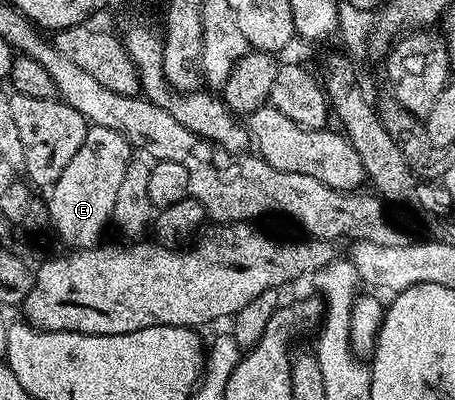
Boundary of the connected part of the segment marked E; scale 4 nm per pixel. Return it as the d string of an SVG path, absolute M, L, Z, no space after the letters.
M90 126L84 136L84 144L80 144L76 156L68 163L68 168L60 172L60 180L49 187L50 199L44 205L50 217L49 225L74 250L91 250L103 241L102 233L106 225L111 225L114 217L116 196L120 192L120 183L124 180L124 172L132 161L132 144L120 132L112 132L112 128Z

